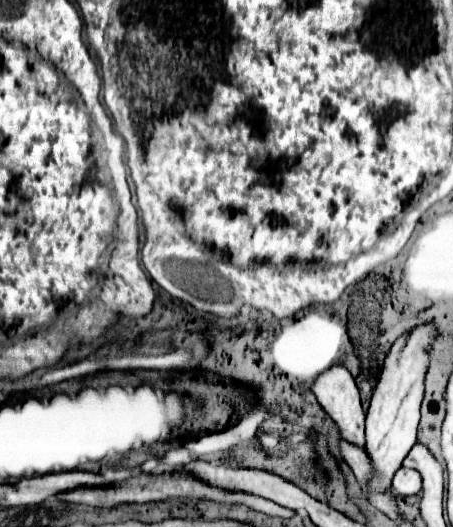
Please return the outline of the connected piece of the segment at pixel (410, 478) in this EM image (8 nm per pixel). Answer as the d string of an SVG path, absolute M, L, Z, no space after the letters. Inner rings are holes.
M401 468L401 482L393 482L393 492L401 496L417 494L421 490L421 474L417 470Z

